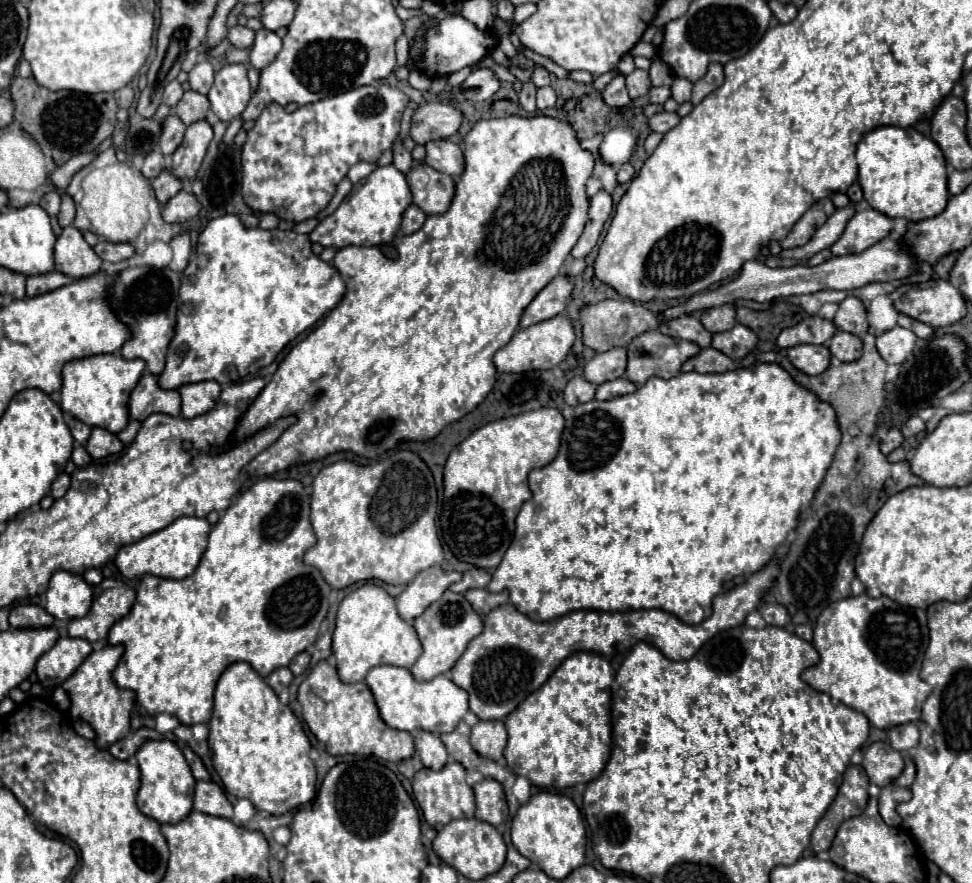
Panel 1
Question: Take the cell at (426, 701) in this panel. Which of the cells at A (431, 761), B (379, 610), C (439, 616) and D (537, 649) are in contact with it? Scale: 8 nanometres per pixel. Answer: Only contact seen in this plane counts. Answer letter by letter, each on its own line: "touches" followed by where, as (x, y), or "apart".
A: touches (425, 731)
B: touches (385, 664)
C: touches (428, 679)
D: touches (461, 689)

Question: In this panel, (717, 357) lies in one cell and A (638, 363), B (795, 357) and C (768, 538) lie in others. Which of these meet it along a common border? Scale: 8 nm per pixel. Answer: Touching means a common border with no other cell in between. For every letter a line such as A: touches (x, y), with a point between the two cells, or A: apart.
A: touches (687, 360)
B: apart
C: touches (710, 372)

